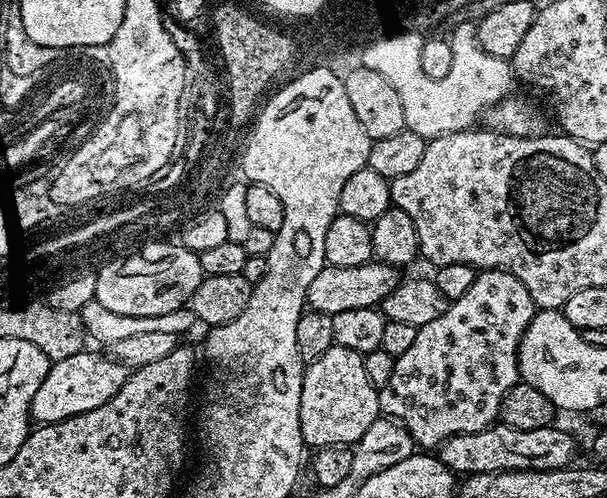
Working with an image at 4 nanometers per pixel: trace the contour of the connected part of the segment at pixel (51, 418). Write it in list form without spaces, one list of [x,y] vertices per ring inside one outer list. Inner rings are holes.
[[[85,350],[74,354],[74,358],[55,361],[34,394],[31,419],[40,426],[57,424],[66,418],[77,416],[86,410],[94,410],[110,402],[110,398],[114,398],[114,394],[118,394],[120,387],[128,380],[130,368],[119,360],[104,356],[95,356],[91,350]]]

